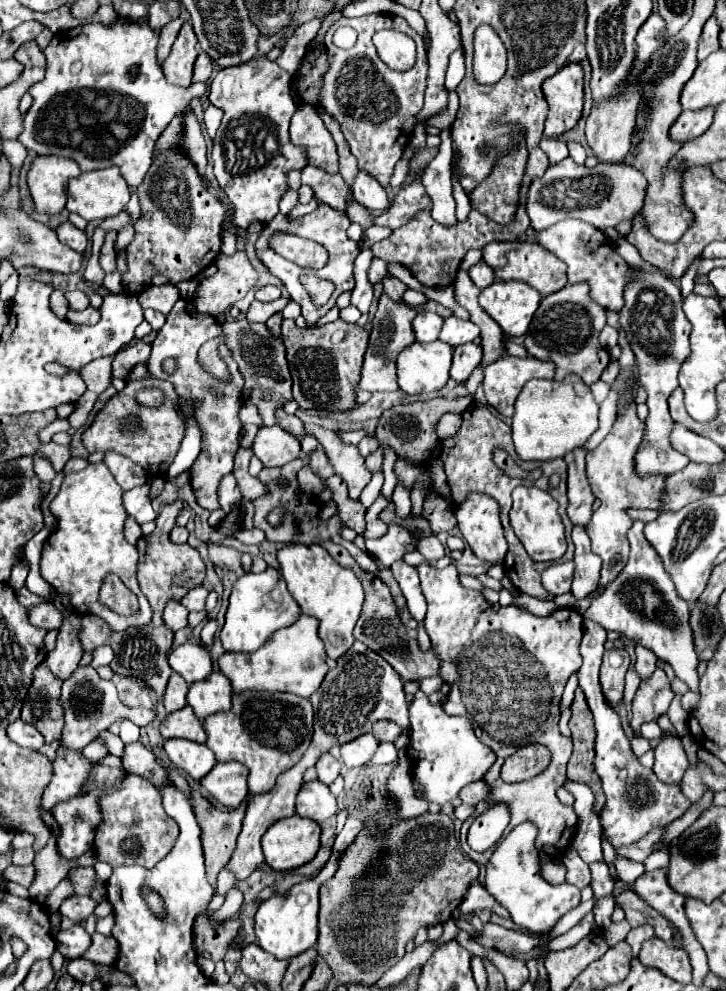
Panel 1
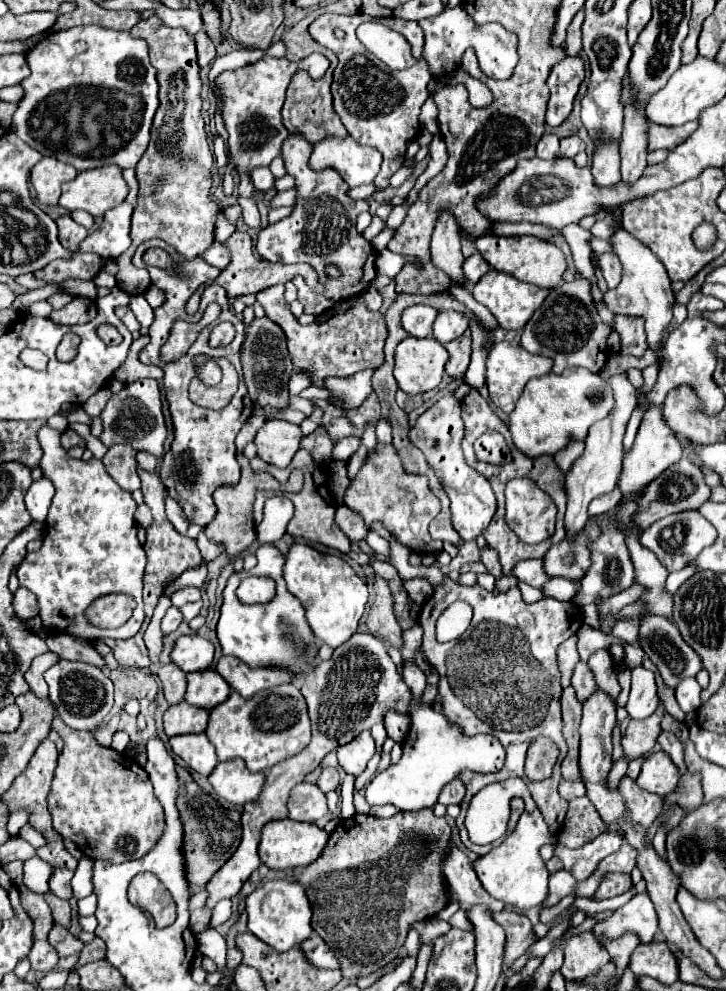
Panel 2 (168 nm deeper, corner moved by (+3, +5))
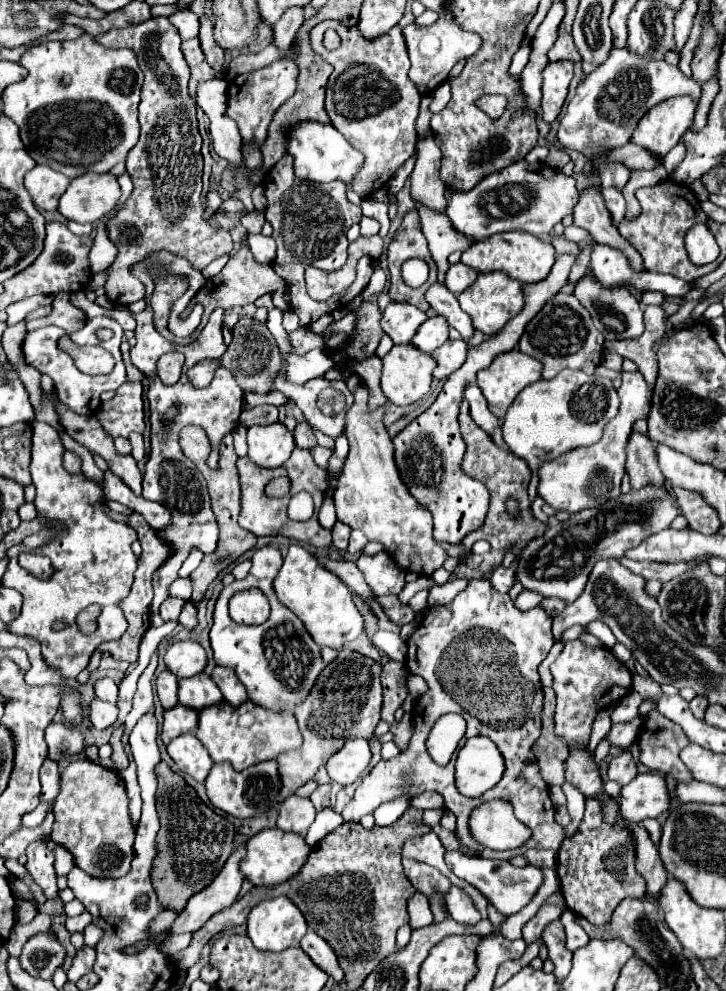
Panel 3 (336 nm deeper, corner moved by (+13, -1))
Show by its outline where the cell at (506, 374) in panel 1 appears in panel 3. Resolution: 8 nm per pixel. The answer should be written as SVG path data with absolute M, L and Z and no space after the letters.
M518 349L498 355L490 367L478 371L478 387L482 389L488 409L502 419L516 395L530 383L538 381L542 363Z

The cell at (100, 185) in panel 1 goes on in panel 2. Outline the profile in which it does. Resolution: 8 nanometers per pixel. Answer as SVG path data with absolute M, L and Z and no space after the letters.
M104 165L100 169L80 171L74 181L64 183L60 205L68 211L82 209L98 217L120 205L126 195L128 185L122 177L122 169L116 165Z

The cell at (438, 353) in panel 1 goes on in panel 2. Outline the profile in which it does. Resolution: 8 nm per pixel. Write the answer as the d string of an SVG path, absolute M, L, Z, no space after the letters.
M432 335L424 339L406 337L398 343L394 355L394 377L398 387L408 395L426 393L438 387L448 357L446 347Z

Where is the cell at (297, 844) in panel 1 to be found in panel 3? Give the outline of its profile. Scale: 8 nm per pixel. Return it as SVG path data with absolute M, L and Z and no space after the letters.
M278 827L262 829L246 841L246 855L240 861L240 873L244 875L244 879L248 879L256 887L258 885L272 887L272 885L278 885L278 883L290 879L294 873L298 873L298 869L306 863L306 857L310 851L312 849L306 845L302 835L286 833Z

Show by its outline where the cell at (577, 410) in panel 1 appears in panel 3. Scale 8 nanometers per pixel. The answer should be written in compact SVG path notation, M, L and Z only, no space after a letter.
M564 369L558 377L550 381L540 379L518 393L504 417L502 435L510 451L536 471L544 461L552 461L570 449L596 443L616 413L618 393L608 377Z

